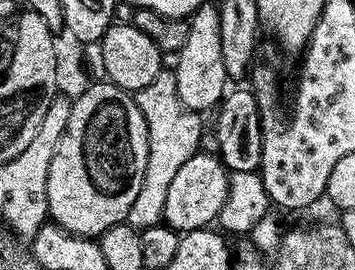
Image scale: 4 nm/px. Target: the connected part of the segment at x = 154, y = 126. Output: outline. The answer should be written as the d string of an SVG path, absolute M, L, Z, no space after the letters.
M160 72L152 83L146 83L146 87L135 90L134 96L142 111L142 119L146 119L148 154L142 183L138 187L138 197L134 203L130 203L126 221L133 225L129 225L133 230L143 231L161 224L166 207L166 191L170 191L170 183L174 175L178 175L182 163L186 163L186 159L193 157L201 148L200 136L204 131L200 127L201 114L186 107L186 103L178 99L175 72Z

